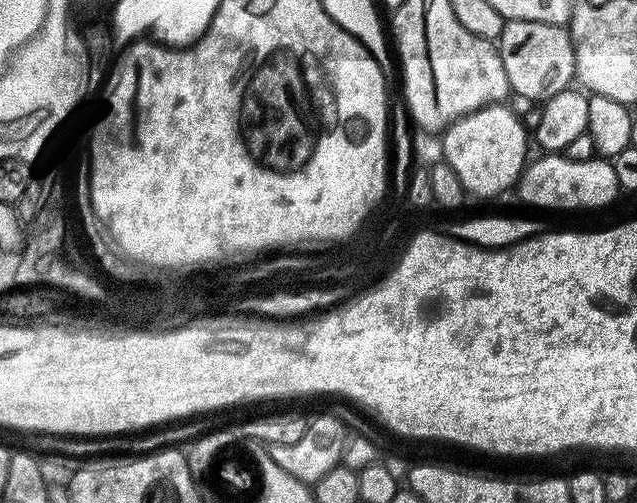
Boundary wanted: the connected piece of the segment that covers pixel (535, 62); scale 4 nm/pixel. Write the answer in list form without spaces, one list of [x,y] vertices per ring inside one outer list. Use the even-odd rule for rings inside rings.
[[[506,20],[501,31],[499,51],[510,89],[525,100],[550,100],[574,83],[573,39],[560,24]]]

